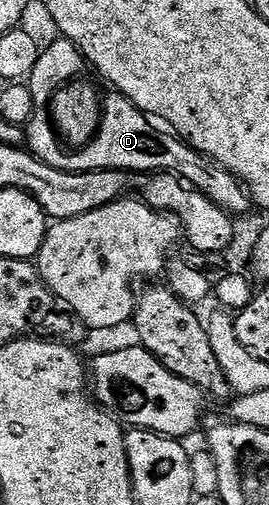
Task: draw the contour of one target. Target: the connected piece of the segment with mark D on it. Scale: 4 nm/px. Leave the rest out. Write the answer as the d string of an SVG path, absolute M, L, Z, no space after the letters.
M57 37L50 47L41 52L35 69L28 77L27 86L35 101L31 121L27 124L27 147L38 159L60 171L145 171L144 173L168 173L184 179L186 184L204 192L217 205L234 217L240 217L251 207L248 190L241 180L235 178L203 153L196 151L190 143L169 129L162 129L150 116L141 111L129 98L120 93L109 93L103 99L101 123L97 133L84 147L70 149L53 126L50 103L53 95L62 86L80 76L87 64L80 49L64 37Z

